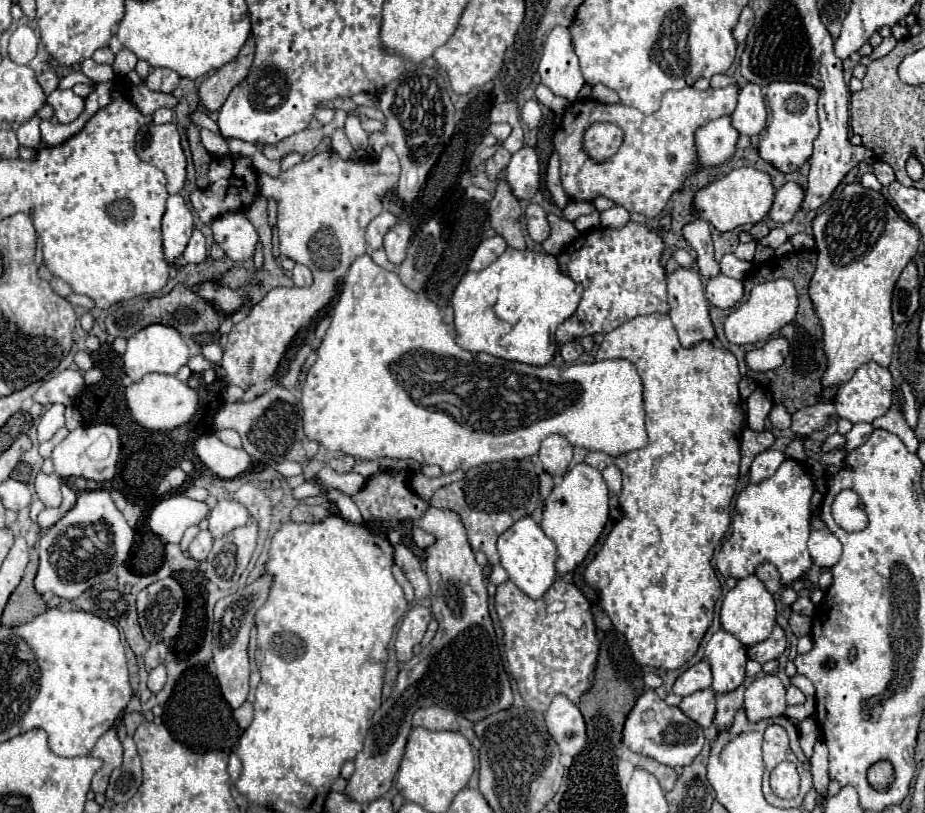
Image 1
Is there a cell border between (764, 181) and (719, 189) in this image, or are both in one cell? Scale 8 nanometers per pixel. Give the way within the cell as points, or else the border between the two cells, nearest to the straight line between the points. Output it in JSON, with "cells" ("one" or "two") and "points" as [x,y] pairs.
{"cells":"one","points":[[755,178]]}

